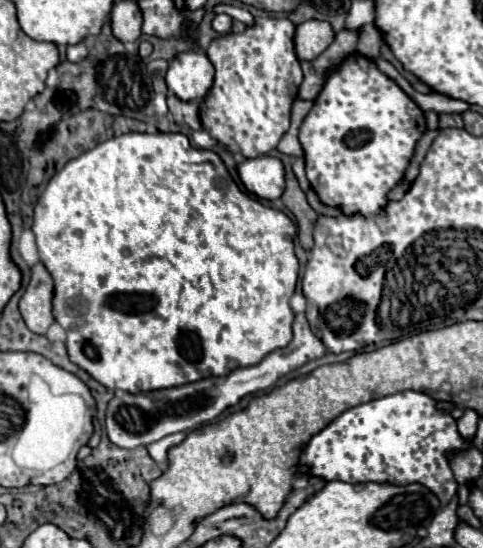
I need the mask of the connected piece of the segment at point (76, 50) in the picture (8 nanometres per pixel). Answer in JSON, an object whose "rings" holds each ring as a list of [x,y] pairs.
{"rings":[[[85,41],[67,47],[67,59],[69,59],[69,61],[77,63],[77,61],[81,61],[81,59],[85,59],[85,57],[87,57],[87,45],[85,45]]]}

